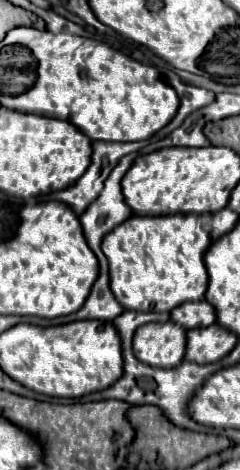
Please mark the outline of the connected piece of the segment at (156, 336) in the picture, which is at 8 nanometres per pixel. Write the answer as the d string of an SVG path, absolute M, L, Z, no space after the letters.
M174 322L142 324L132 342L132 350L144 364L172 368L184 360L184 328Z

